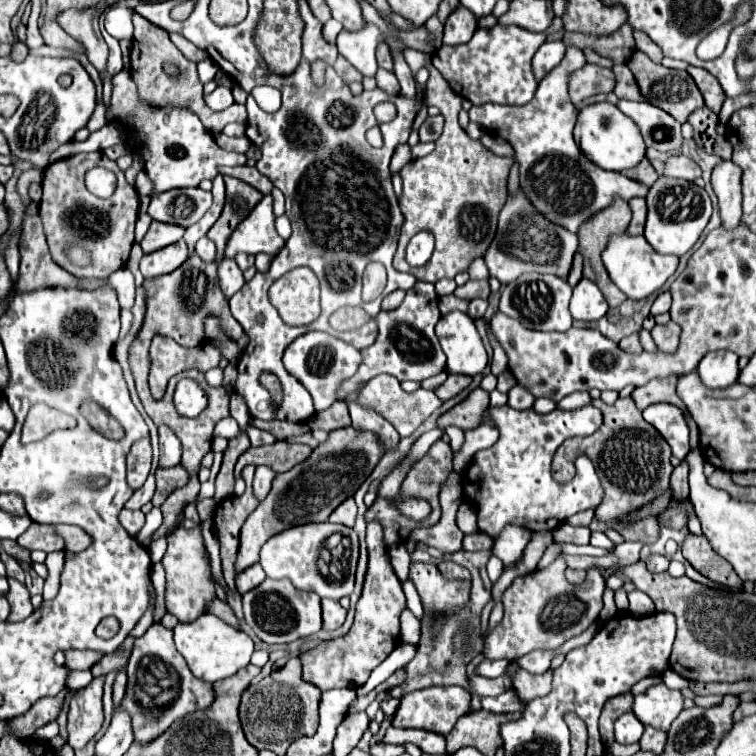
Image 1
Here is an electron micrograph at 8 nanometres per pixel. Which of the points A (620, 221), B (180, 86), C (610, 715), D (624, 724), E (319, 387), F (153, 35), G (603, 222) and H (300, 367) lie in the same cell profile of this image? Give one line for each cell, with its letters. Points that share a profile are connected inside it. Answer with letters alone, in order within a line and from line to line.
A G
B F
C
D
E H

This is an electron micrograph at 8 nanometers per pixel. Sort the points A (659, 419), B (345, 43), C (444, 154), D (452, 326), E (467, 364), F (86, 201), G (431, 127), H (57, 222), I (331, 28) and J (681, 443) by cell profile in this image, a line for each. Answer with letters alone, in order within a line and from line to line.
A J
B
C
D E
F H
G
I

